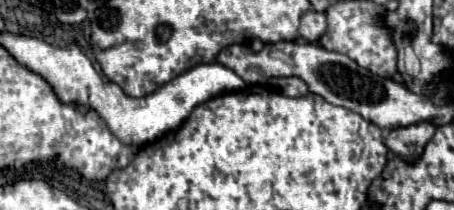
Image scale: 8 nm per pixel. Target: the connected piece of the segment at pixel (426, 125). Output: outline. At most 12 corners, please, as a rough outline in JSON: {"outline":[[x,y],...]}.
{"outline":[[432,120],[390,130],[384,144],[412,162],[434,136]]}

